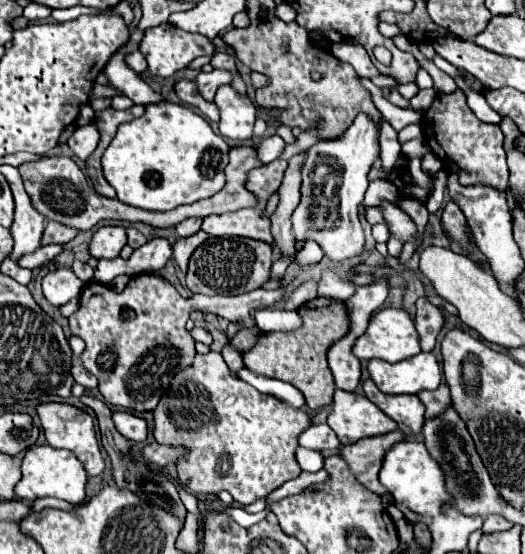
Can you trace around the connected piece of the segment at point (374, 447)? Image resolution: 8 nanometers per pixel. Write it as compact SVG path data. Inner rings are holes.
M389 432L383 436L371 436L371 438L363 438L357 440L355 444L347 444L339 448L339 456L347 462L349 470L357 476L357 480L371 492L375 494L385 494L387 490L383 490L383 486L379 486L377 474L379 474L379 466L383 460L383 454L387 452L387 448L391 448L391 444L403 440L403 432Z

